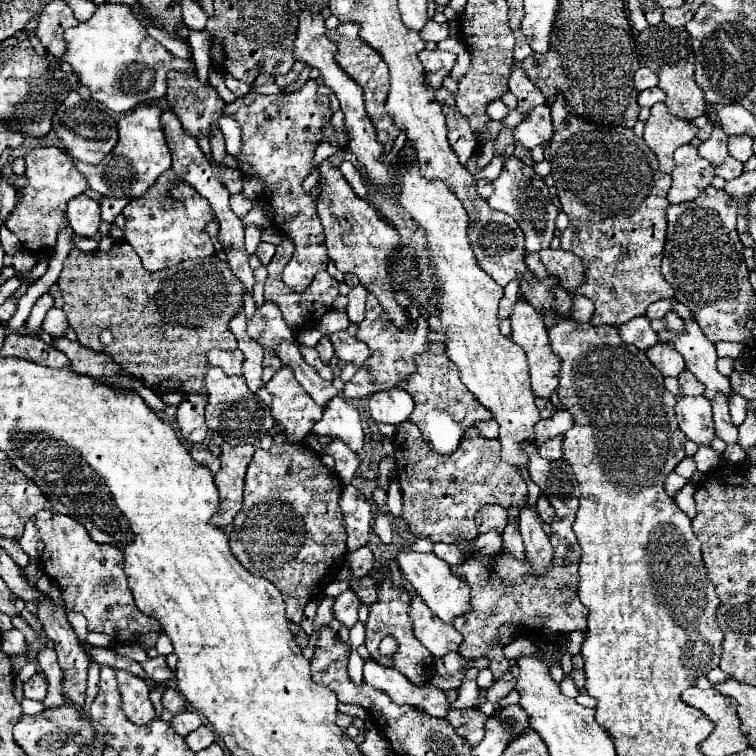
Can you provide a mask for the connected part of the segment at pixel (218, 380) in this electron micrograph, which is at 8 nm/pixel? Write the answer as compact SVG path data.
M210 367L204 377L204 387L208 393L206 425L212 431L218 431L228 445L244 445L244 443L254 445L262 435L270 433L270 429L274 427L270 407L248 389L244 377L228 377L222 369Z

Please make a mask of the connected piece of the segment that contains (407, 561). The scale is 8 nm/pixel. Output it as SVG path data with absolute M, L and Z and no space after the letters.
M402 551L396 557L400 571L404 579L416 589L416 593L422 597L422 601L430 607L430 611L444 623L452 623L454 617L470 613L470 587L462 577L458 577L452 567L436 557L434 553L414 553L414 551Z

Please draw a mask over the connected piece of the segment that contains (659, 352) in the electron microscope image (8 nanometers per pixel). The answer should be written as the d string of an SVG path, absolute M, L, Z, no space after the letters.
M672 341L652 345L650 349L646 349L646 355L648 355L648 359L652 361L652 365L662 375L678 377L678 373L682 373L686 369L684 367L684 361L682 361L682 355L674 349L674 343Z

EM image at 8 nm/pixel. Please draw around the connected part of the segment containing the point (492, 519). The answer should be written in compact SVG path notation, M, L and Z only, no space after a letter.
M484 505L476 513L476 527L478 533L488 533L488 531L498 531L502 533L508 523L508 513L500 505Z

